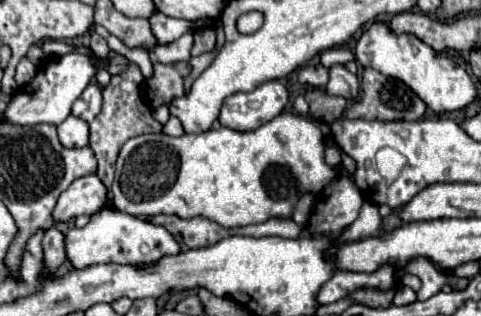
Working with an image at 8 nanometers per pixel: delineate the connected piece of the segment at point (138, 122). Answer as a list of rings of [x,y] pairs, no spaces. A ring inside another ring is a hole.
[[[130,64],[130,70],[126,70],[126,74],[120,74],[118,78],[114,78],[114,88],[104,88],[104,106],[102,112],[94,118],[94,122],[90,122],[90,148],[96,154],[98,160],[98,178],[104,182],[108,194],[106,194],[106,204],[102,208],[112,206],[112,178],[114,178],[114,162],[116,156],[122,148],[122,144],[138,134],[160,134],[162,132],[162,124],[156,122],[150,114],[150,106],[146,106],[144,96],[142,96],[142,84],[144,84],[144,76],[140,72],[140,68],[136,64]]]

